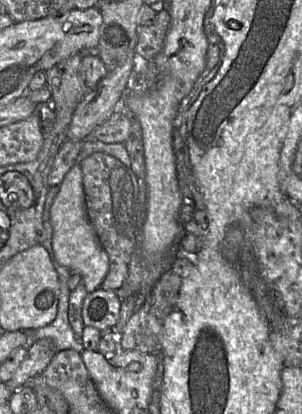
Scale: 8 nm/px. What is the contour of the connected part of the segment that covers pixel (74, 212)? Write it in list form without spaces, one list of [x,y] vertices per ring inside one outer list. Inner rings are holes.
[[[75,163],[59,185],[59,191],[50,208],[53,228],[52,247],[56,260],[70,272],[79,273],[88,294],[101,288],[109,270],[109,257],[89,222],[81,165]]]

